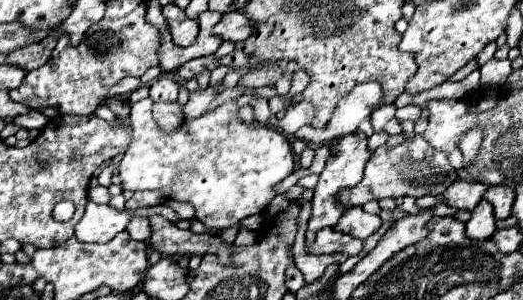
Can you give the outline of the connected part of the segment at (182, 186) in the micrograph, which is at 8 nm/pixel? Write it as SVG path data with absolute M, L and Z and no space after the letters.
M151 98L135 102L131 106L133 136L119 164L123 190L159 190L165 198L191 202L197 212L197 220L201 220L209 230L225 230L239 224L247 216L263 212L269 200L275 196L275 184L295 170L295 156L291 152L291 144L281 132L275 132L273 128L247 126L239 120L237 110L239 106L235 100L225 102L213 112L205 112L195 120L185 120L171 136L167 136L151 118Z

